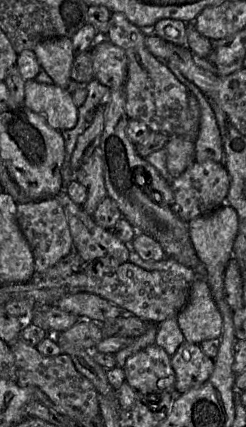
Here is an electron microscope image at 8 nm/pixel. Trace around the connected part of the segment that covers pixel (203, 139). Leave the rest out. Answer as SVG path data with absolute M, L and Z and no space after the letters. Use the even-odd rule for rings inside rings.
M167 62L166 65L199 102L201 114L199 131L195 139L195 161L203 162L212 160L223 163L222 139L216 116L211 108L209 99L207 99L201 89L196 84L189 81L176 66Z

